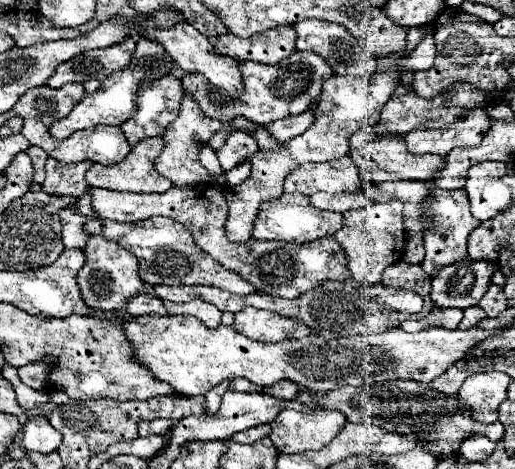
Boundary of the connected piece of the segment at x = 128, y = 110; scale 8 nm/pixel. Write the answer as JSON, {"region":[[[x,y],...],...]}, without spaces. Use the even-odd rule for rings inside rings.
{"region":[[[140,37],[136,41],[136,51],[132,55],[132,63],[126,69],[122,69],[114,75],[108,75],[106,81],[102,81],[100,91],[96,91],[92,95],[84,95],[80,99],[78,107],[74,107],[74,111],[66,119],[60,119],[58,123],[52,123],[48,127],[50,135],[54,139],[62,141],[62,139],[68,139],[72,133],[76,133],[80,129],[90,129],[90,127],[96,127],[96,125],[122,125],[126,119],[130,119],[136,113],[136,93],[138,93],[140,83],[160,79],[160,77],[168,75],[170,69],[174,69],[174,63],[164,53],[164,49],[158,43],[152,43],[144,37]]]}

